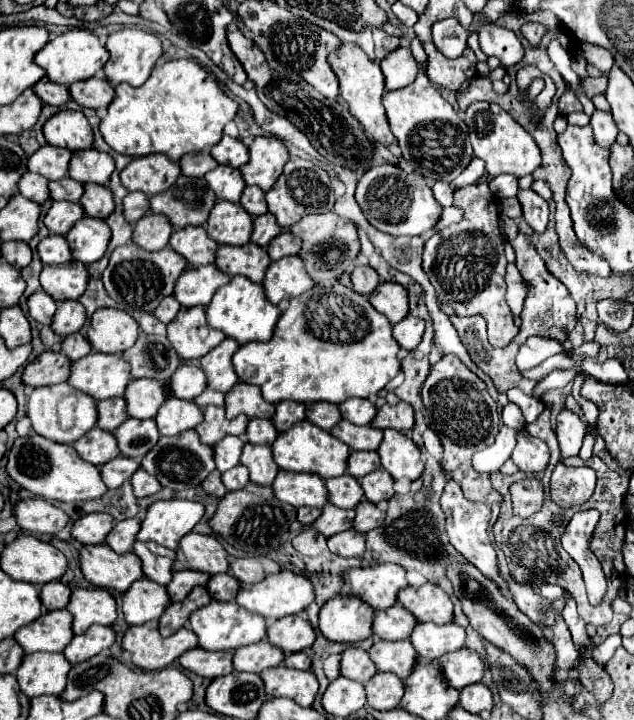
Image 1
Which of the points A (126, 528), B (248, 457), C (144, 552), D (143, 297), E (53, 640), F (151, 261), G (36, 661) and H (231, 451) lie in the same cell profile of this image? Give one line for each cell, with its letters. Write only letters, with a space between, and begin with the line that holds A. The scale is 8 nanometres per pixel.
A
B
C
D F
E
G
H

